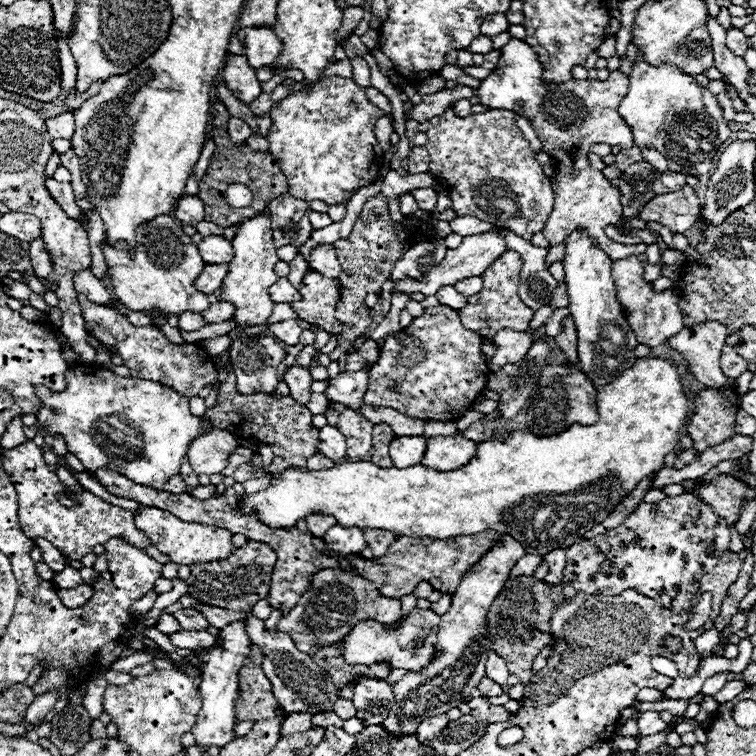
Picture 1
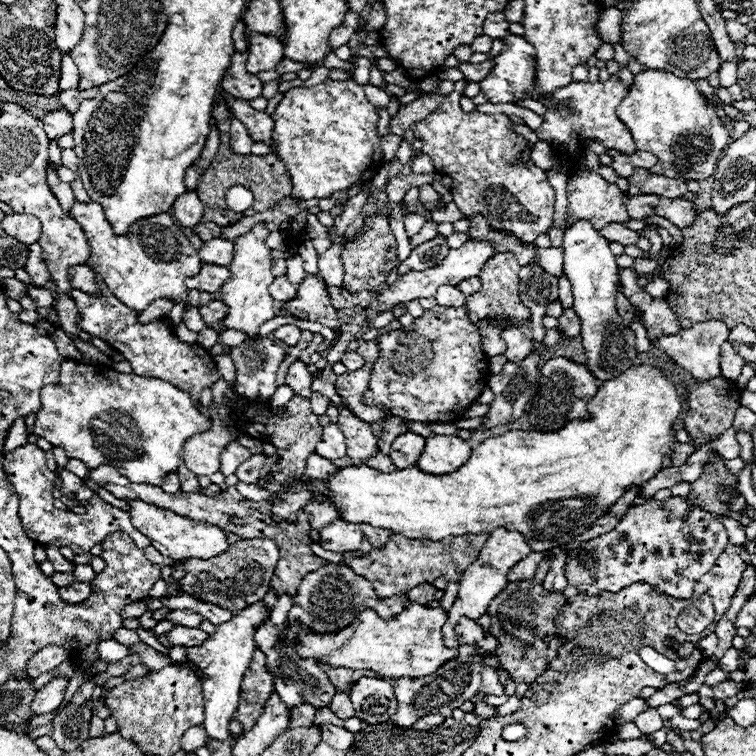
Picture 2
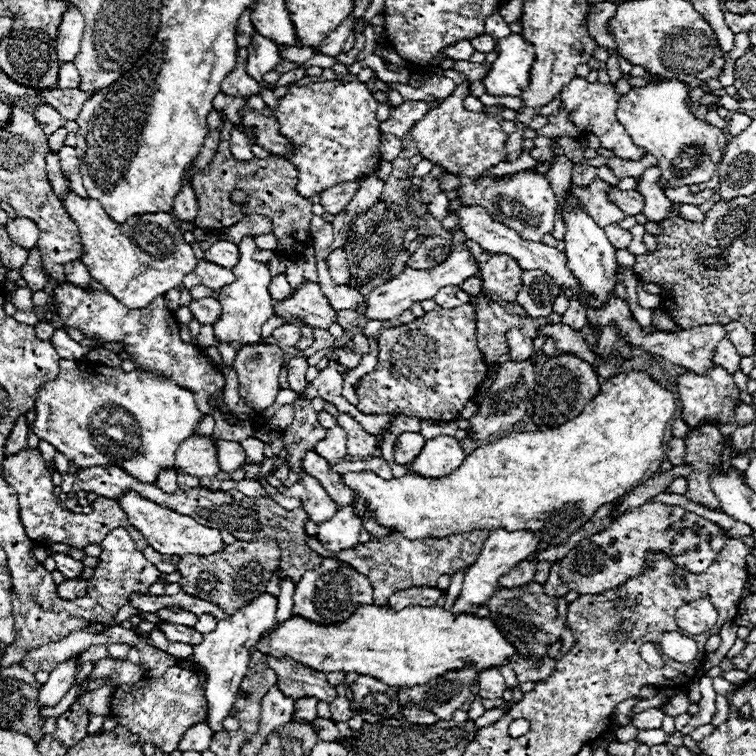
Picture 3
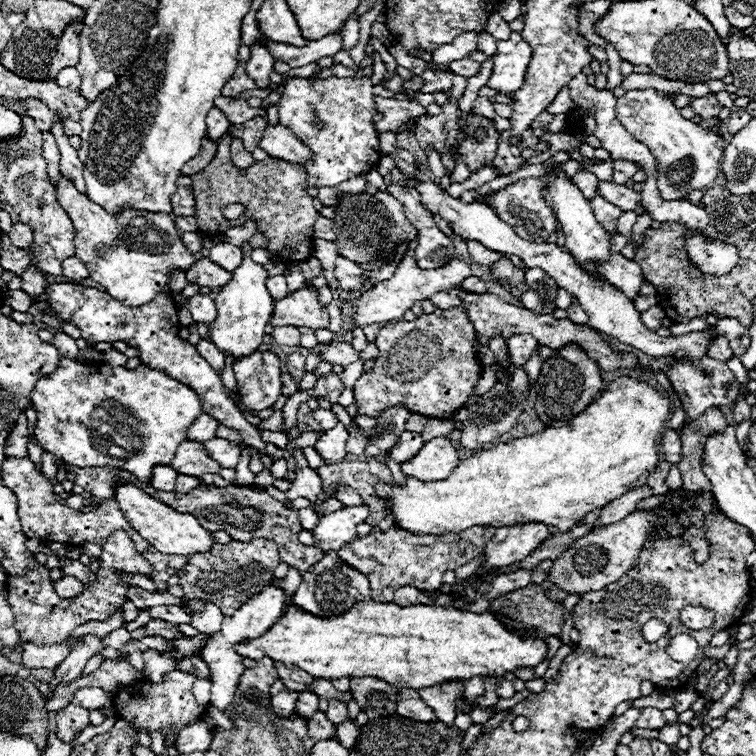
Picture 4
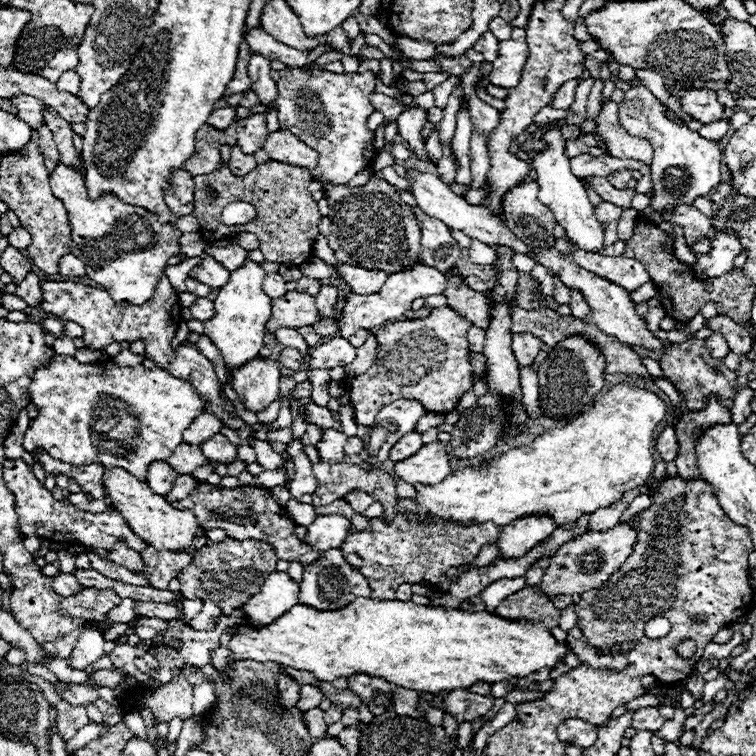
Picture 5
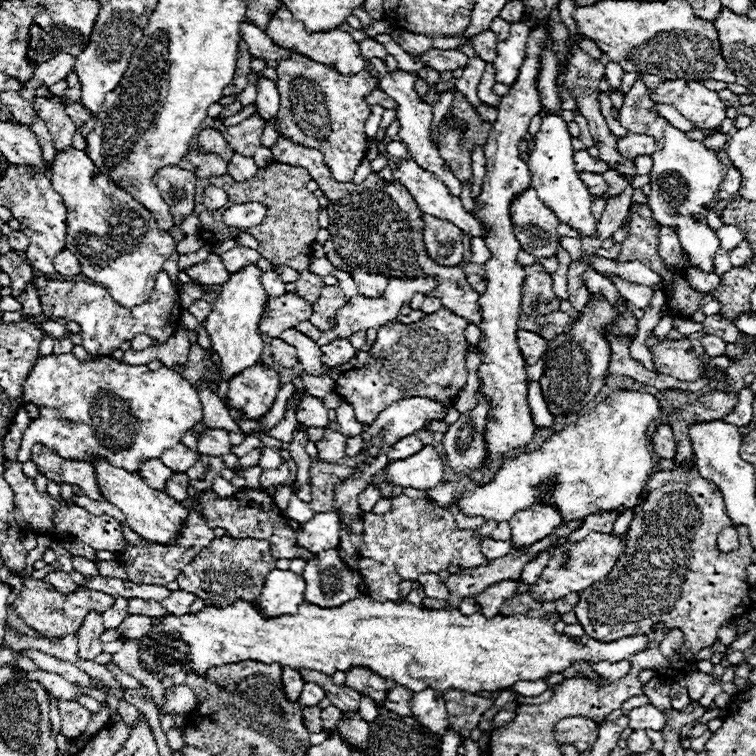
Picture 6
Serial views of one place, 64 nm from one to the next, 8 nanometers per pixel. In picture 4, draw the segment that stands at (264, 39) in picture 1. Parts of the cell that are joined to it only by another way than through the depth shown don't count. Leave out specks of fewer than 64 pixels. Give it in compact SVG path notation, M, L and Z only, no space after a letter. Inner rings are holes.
M252 46L252 54L250 60L246 64L246 72L248 76L254 80L256 88L266 90L272 86L270 82L270 74L274 72L274 58L270 56L270 52L266 52L266 48L262 46Z

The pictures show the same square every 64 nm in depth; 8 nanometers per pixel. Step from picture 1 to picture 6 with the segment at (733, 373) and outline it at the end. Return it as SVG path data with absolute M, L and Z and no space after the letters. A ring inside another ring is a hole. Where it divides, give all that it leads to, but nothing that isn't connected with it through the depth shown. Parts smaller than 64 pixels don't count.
M706 334L704 338L700 338L700 342L702 342L702 346L704 346L704 352L706 352L710 358L712 358L712 356L722 356L724 350L726 350L726 342L720 340L718 336Z

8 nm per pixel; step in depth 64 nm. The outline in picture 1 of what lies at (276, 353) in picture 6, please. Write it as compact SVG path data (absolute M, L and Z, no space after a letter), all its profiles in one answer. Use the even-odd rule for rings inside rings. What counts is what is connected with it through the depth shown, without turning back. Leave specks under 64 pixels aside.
M290 366L286 376L284 376L284 382L288 384L290 396L294 400L298 400L300 404L308 404L308 400L310 400L310 384L312 384L312 376L310 376L308 368Z

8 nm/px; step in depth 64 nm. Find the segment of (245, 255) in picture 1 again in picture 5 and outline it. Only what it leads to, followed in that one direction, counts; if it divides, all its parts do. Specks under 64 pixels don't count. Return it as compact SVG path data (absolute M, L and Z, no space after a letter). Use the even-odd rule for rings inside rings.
M246 260L246 264L242 264L242 268L232 272L230 282L220 288L220 292L214 300L214 318L204 322L204 334L222 352L222 358L224 358L228 370L240 368L246 362L258 358L258 352L264 346L264 342L262 342L264 332L266 332L264 324L272 312L272 298L266 296L266 292L262 290L264 276L266 276L266 272L260 268L260 264Z

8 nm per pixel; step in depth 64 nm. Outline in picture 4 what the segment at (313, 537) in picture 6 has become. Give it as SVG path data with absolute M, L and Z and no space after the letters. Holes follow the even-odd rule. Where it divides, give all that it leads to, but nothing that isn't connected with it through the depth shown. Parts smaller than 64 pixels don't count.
M368 506L362 508L346 508L346 510L338 510L332 512L324 518L318 520L318 524L312 528L312 536L314 536L314 546L328 552L328 550L340 550L342 544L354 540L358 536L356 532L356 524L364 522L370 514Z

